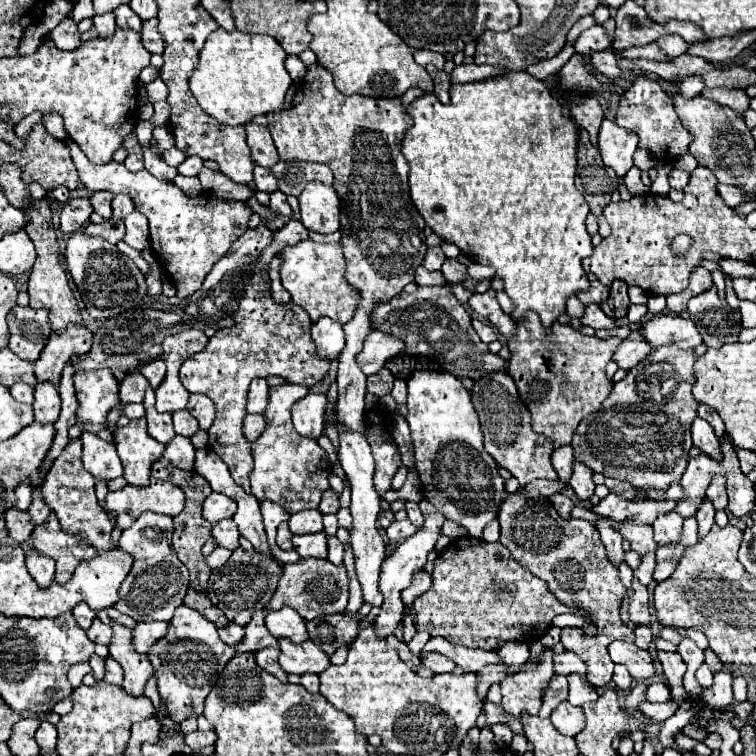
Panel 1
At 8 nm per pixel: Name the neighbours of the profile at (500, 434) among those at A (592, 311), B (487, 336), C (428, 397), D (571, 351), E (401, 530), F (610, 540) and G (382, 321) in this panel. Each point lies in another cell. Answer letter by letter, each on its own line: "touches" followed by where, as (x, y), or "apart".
A: apart
B: apart
C: touches (482, 431)
D: touches (529, 411)
E: apart
F: apart
G: touches (491, 372)

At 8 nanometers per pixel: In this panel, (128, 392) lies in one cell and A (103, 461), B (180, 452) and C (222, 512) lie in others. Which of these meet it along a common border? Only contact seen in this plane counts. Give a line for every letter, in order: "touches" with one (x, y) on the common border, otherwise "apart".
A: apart
B: apart
C: apart

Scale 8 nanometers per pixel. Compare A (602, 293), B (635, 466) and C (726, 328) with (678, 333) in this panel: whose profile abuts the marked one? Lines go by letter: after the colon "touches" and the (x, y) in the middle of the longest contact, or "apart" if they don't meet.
A: apart
B: touches (689, 348)
C: touches (697, 330)

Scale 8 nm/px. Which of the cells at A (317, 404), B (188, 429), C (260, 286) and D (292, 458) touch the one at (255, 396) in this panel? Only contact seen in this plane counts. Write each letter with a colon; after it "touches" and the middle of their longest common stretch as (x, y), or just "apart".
A: apart
B: apart
C: touches (248, 391)
D: touches (267, 400)

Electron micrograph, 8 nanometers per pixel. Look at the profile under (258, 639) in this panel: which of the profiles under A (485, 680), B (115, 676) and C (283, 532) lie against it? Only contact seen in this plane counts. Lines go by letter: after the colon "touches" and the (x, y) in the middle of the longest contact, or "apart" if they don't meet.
A: apart
B: apart
C: apart

